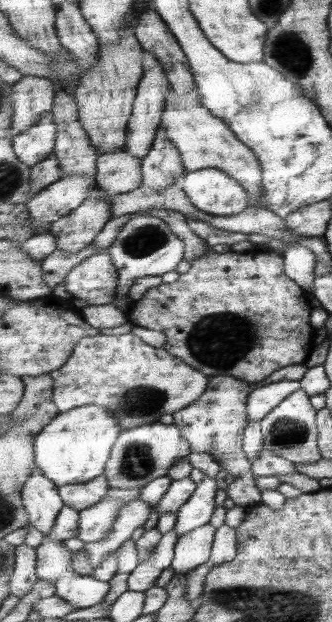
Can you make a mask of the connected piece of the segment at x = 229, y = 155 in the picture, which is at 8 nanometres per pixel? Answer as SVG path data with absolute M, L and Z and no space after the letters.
M174 88L168 95L163 122L161 123L170 139L181 149L185 166L192 171L208 168L222 168L235 178L238 178L250 192L251 206L267 208L261 203L263 196L263 165L257 152L246 145L239 135L226 123L225 119L218 117L209 107L206 107L202 95L198 91L180 96Z

